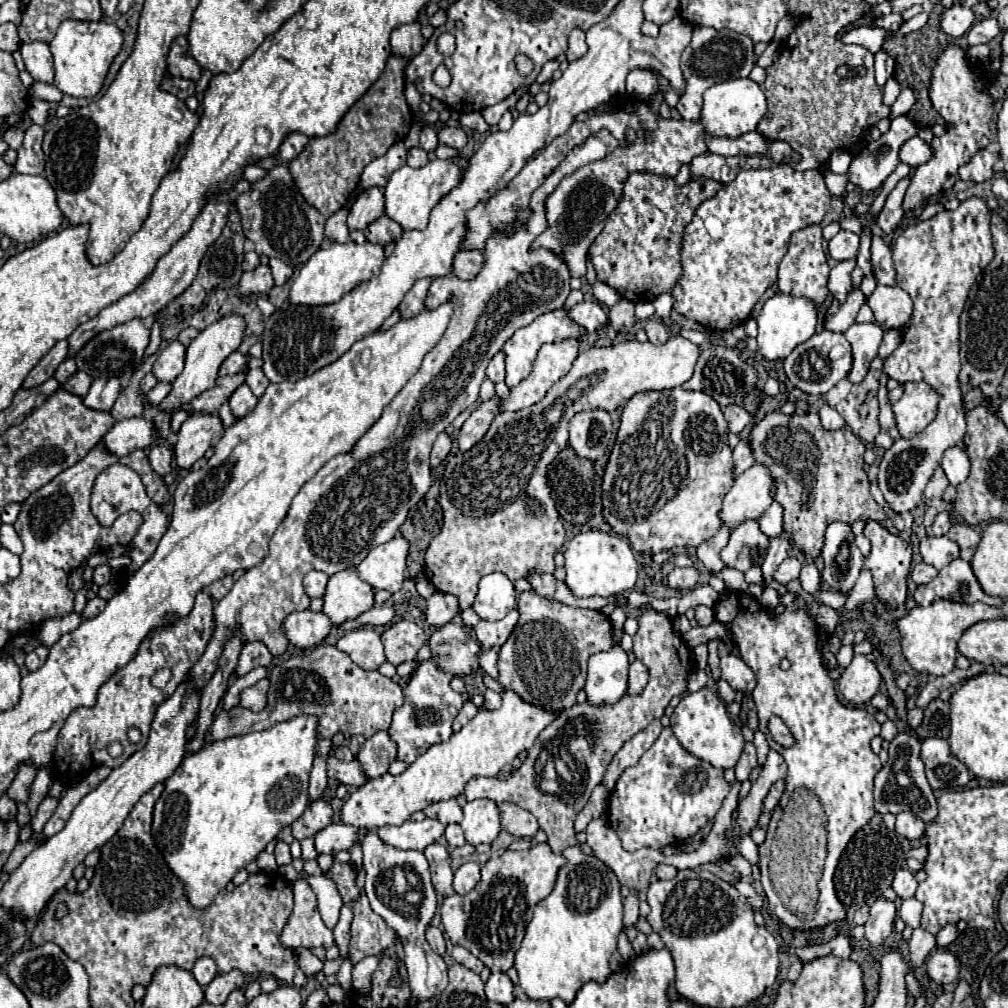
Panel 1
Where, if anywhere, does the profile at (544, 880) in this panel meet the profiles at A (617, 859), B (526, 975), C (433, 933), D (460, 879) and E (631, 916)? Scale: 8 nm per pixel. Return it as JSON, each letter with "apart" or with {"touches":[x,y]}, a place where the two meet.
{"A":"apart","B":{"touches":[537,904]},"C":{"touches":[445,935]},"D":{"touches":[474,885]},"E":"apart"}

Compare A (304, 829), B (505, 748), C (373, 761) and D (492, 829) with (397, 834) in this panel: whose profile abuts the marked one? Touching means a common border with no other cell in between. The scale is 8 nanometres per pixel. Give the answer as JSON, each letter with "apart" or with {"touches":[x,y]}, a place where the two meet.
{"A":"apart","B":{"touches":[393,824]},"C":"apart","D":"apart"}

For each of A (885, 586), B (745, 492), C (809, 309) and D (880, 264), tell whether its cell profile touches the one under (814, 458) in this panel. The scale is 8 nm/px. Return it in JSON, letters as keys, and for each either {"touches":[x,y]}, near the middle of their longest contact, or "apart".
{"A":{"touches":[875,520]},"B":{"touches":[770,476]},"C":"apart","D":"apart"}

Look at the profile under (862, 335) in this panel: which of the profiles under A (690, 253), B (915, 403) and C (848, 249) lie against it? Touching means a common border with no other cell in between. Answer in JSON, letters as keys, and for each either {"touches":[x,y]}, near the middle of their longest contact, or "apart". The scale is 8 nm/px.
{"A":"apart","B":"apart","C":"apart"}

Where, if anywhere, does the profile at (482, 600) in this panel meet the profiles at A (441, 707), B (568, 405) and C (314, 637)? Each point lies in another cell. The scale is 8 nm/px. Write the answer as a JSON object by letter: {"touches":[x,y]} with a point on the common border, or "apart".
{"A":"apart","B":{"touches":[484,576]},"C":"apart"}

